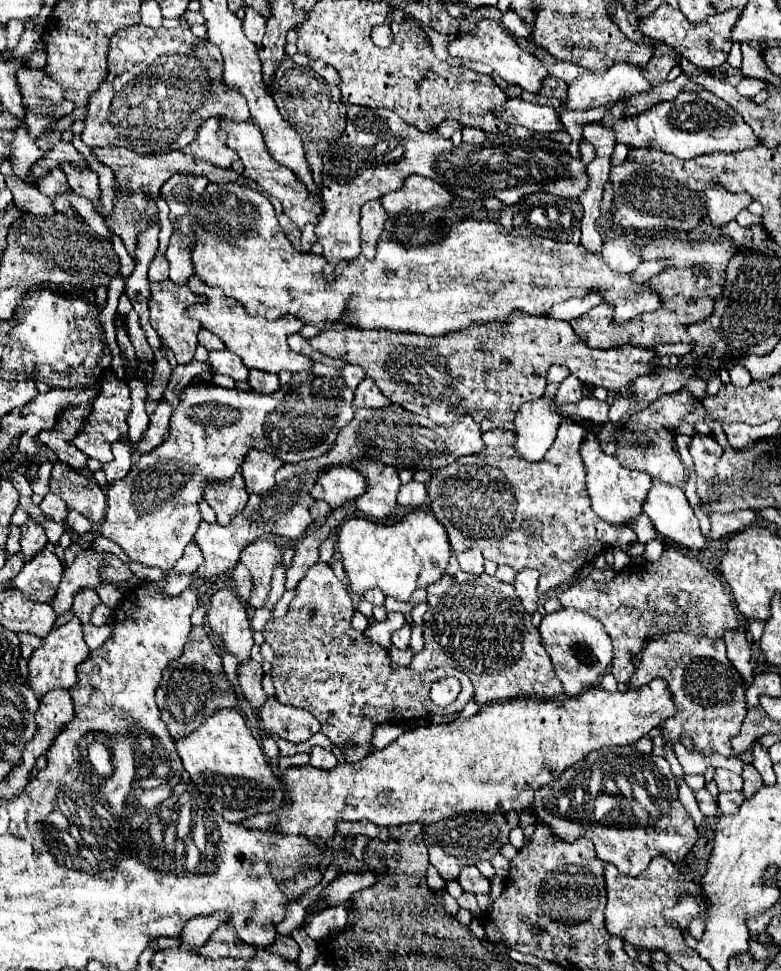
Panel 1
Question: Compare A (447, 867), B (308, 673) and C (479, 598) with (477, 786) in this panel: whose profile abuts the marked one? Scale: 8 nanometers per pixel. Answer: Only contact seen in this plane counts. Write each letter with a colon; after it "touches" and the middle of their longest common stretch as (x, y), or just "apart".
A: touches (465, 813)
B: touches (360, 759)
C: touches (522, 697)

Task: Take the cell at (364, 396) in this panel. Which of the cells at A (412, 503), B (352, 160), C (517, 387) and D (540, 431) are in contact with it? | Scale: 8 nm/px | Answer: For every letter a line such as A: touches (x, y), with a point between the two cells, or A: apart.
A: apart
B: apart
C: touches (379, 388)
D: apart

